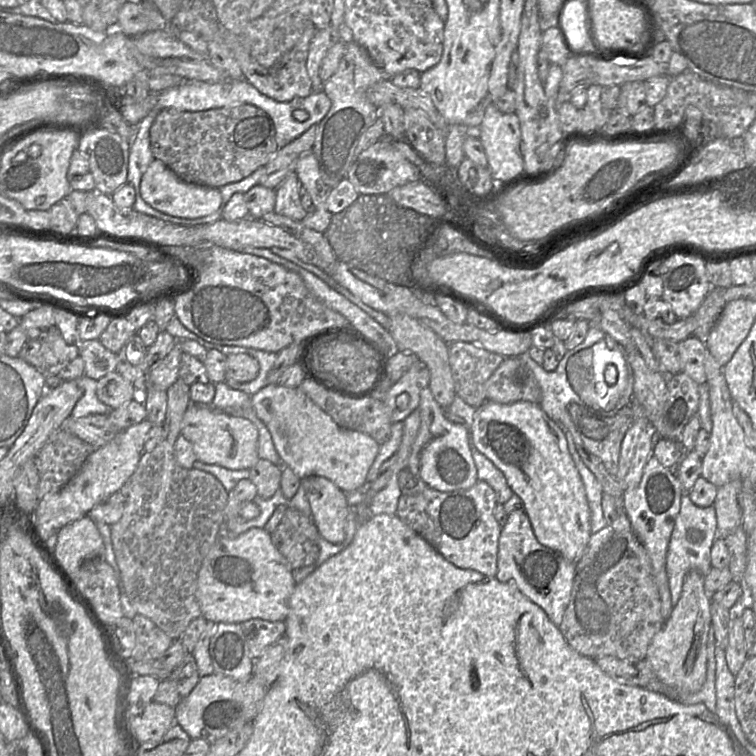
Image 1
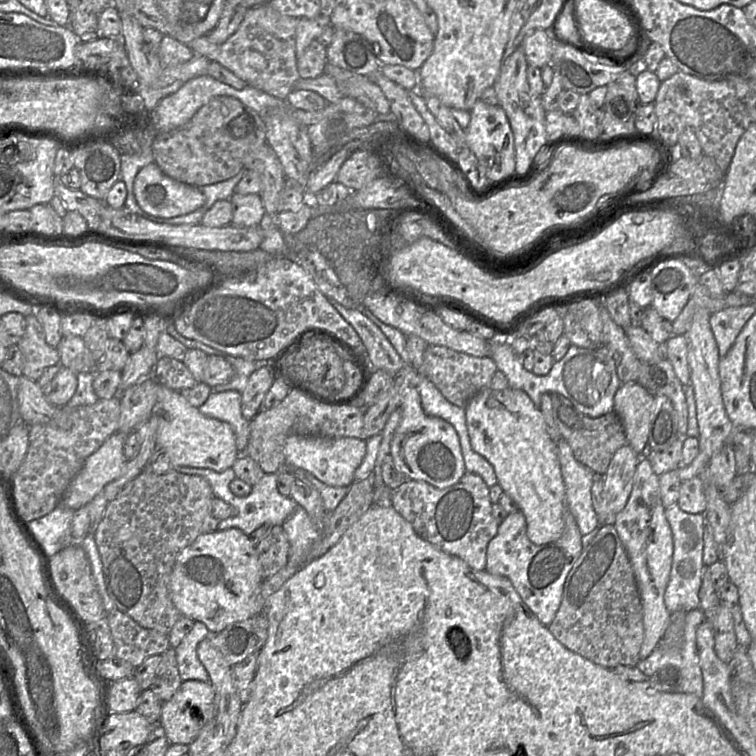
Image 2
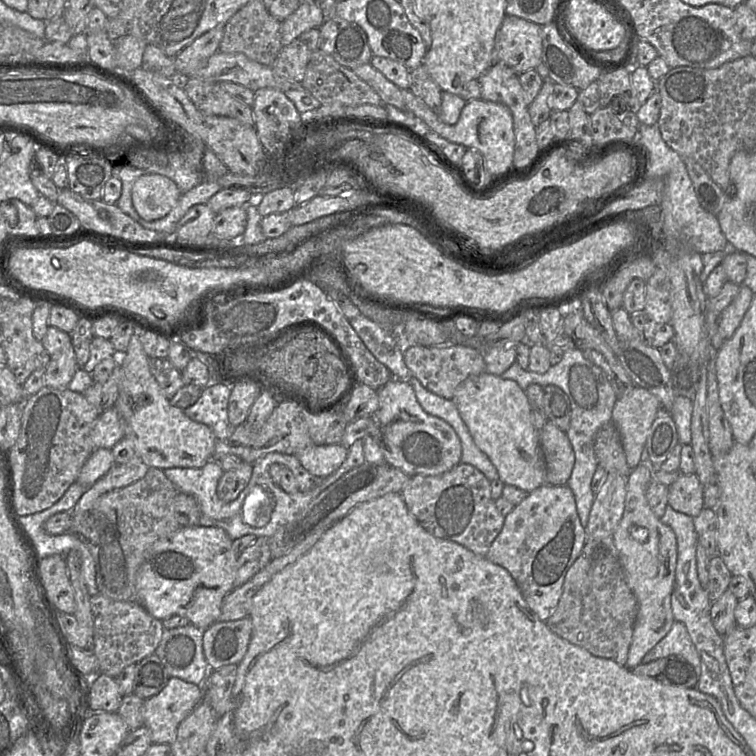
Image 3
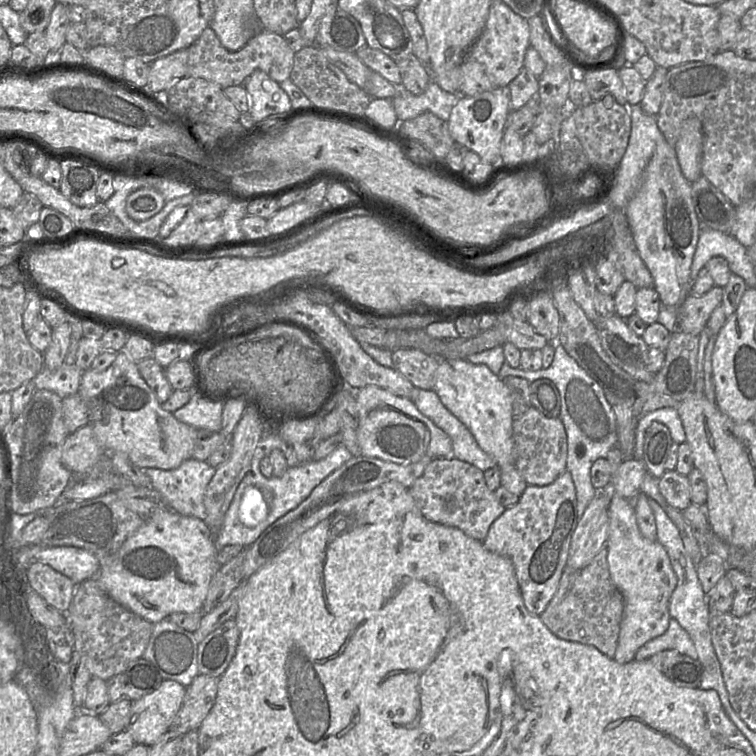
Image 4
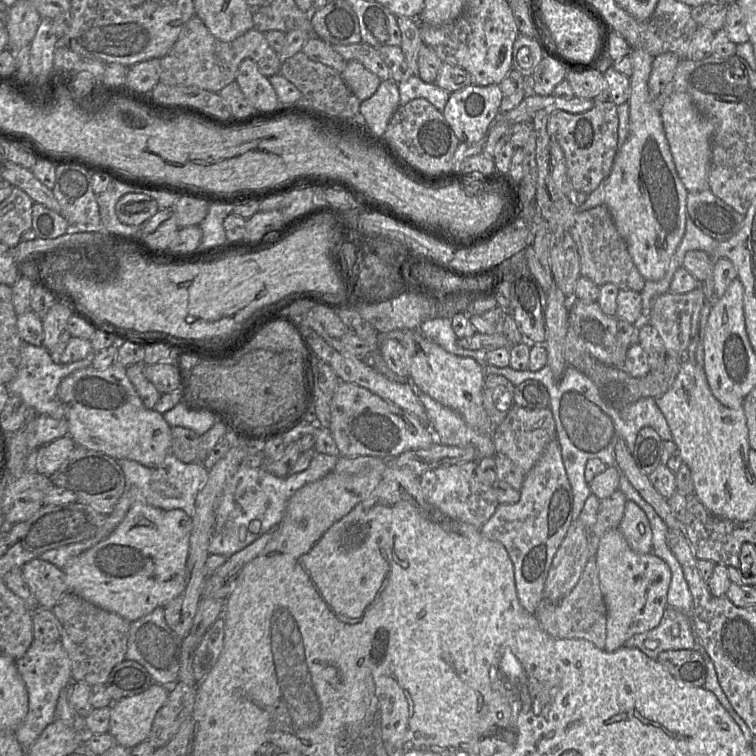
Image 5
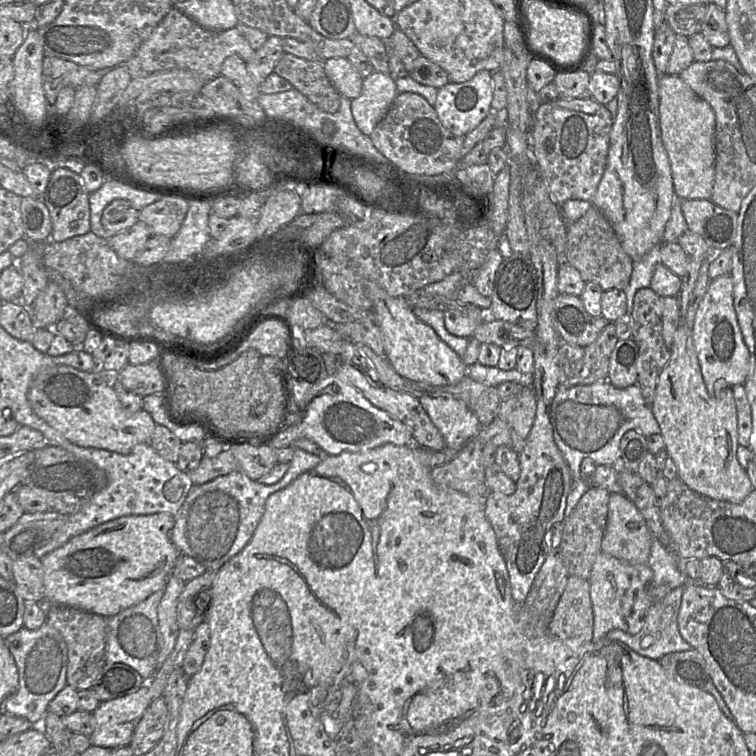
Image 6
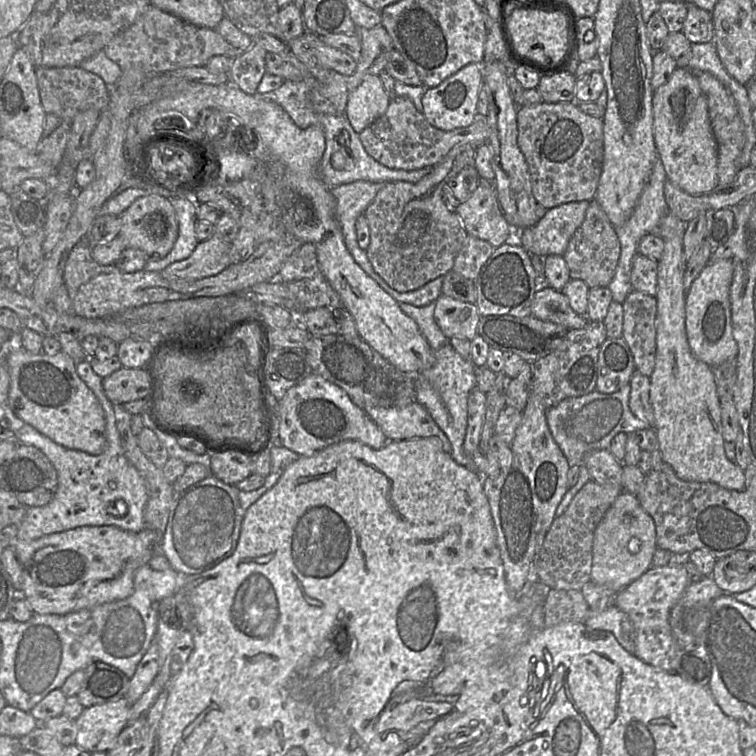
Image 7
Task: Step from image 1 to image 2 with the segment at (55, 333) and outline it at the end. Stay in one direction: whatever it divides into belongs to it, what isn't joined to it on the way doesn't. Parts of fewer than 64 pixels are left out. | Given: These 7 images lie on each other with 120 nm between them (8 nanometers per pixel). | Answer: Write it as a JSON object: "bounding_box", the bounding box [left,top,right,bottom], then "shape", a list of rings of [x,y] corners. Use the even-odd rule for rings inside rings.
{"bounding_box":[17,313,60,381],"shape":[[[35,313],[25,316],[25,332],[17,346],[22,354],[22,375],[30,380],[36,381],[47,367],[60,361],[56,347],[46,342],[43,327]]]}

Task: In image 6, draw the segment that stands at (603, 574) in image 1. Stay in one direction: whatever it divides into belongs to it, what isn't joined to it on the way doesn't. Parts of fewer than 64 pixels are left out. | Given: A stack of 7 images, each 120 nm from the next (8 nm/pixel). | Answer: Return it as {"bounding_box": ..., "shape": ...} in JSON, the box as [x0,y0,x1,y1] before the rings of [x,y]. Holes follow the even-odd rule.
{"bounding_box":[548,576,593,640],"shape":[[[570,576],[566,588],[553,611],[548,624],[550,634],[559,638],[579,638],[593,640],[593,609],[590,599],[590,583],[588,579]]]}

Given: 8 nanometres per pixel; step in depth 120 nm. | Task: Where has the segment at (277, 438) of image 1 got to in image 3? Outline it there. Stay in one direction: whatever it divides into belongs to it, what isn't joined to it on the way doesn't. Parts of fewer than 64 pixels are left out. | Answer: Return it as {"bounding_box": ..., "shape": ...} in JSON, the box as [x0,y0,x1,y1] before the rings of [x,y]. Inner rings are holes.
{"bounding_box":[296,444,348,477],"shape":[[[342,444],[313,445],[298,452],[296,457],[312,475],[326,477],[344,462],[348,448]]]}

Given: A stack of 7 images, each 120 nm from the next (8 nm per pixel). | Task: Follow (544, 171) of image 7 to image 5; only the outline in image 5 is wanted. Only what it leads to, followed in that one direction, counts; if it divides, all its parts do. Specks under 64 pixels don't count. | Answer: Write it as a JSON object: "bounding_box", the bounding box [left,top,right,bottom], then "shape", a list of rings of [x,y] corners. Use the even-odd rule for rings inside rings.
{"bounding_box":[548,101,618,194],"shape":[[[611,101],[595,103],[592,109],[579,114],[555,111],[549,115],[548,132],[563,150],[567,176],[576,192],[590,194],[610,174],[618,151],[618,125],[617,105]]]}

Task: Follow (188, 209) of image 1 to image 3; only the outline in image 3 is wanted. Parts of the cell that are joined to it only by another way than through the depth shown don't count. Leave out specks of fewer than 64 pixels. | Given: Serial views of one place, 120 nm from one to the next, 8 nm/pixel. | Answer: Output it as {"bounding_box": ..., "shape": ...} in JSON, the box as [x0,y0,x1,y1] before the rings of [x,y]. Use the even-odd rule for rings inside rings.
{"bounding_box":[131,173,182,221],"shape":[[[158,173],[139,176],[131,190],[132,204],[147,221],[166,216],[176,205],[182,192],[174,181]]]}

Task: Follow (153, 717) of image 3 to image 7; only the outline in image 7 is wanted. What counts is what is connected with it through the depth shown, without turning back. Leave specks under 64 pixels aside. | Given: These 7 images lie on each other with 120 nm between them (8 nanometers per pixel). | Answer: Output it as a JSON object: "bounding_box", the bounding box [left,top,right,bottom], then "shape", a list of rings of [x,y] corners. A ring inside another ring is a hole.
{"bounding_box":[75,697,130,753],"shape":[[[123,697],[85,708],[75,719],[75,744],[90,753],[112,749],[119,734],[127,726],[130,706]]]}

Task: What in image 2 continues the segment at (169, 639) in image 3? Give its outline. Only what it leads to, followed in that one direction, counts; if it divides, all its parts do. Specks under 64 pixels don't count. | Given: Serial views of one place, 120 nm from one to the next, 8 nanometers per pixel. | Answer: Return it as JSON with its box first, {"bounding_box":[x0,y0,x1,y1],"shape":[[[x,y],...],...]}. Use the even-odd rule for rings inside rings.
{"bounding_box":[175,621,209,681],"shape":[[[195,621],[189,633],[175,647],[179,675],[182,681],[209,681],[209,674],[197,653],[199,643],[208,635],[209,630],[200,621]]]}

